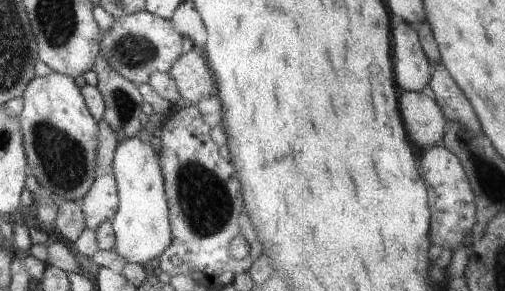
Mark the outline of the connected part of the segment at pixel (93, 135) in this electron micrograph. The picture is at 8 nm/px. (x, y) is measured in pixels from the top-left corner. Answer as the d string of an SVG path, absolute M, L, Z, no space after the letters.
M53 72L45 77L33 77L25 87L22 96L23 111L19 119L21 135L23 135L23 151L27 159L29 172L35 176L41 191L60 201L80 201L89 193L96 179L97 169L97 137L99 137L98 121L89 113L89 109L81 96L80 88L73 78Z

